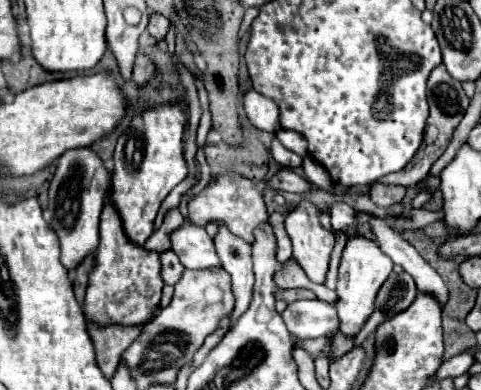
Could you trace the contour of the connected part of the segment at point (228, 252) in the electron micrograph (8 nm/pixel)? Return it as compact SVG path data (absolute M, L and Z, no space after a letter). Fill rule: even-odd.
M220 226L220 232L216 234L214 242L222 268L232 276L232 292L236 298L236 306L232 310L232 322L236 322L246 312L252 300L254 272L250 264L250 244L230 234L228 228L224 226Z

